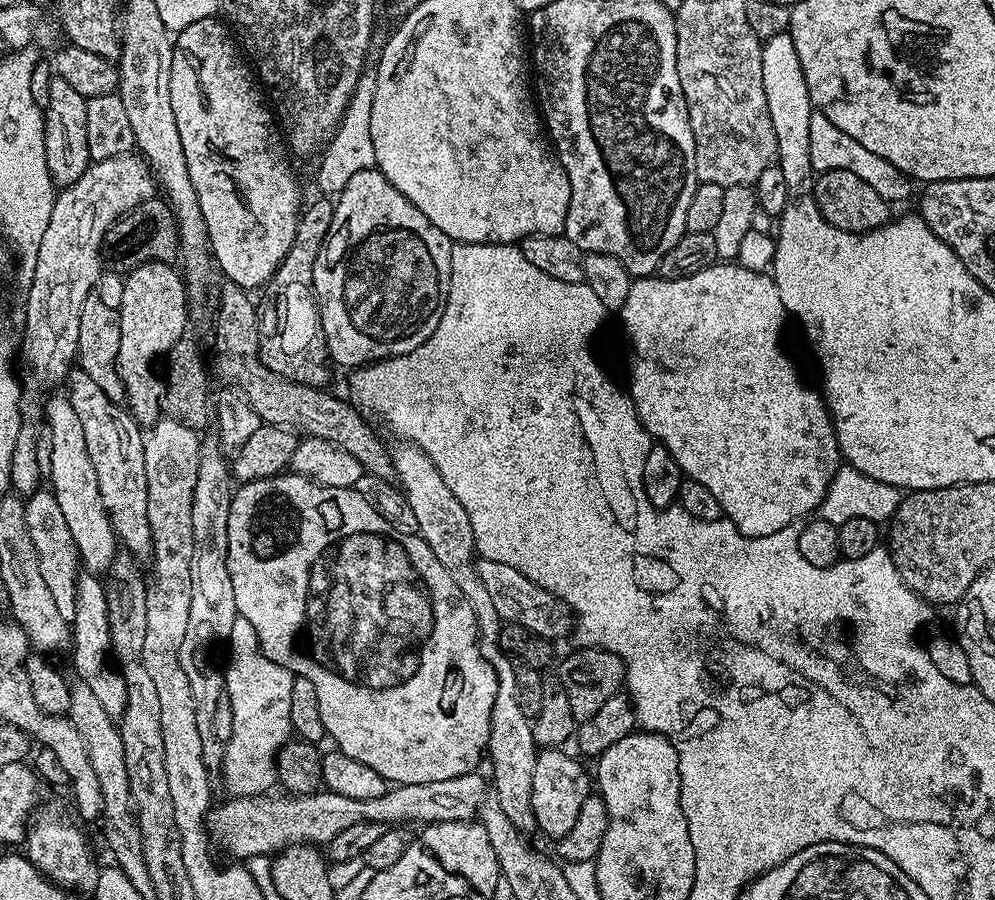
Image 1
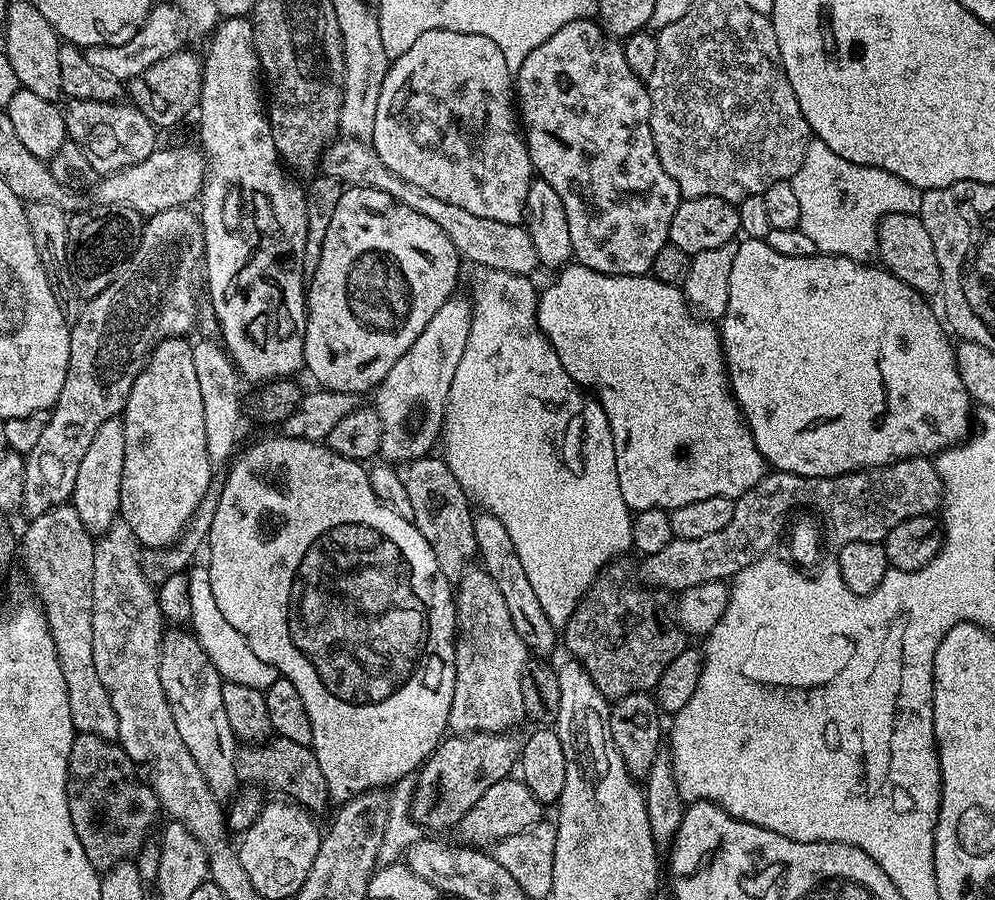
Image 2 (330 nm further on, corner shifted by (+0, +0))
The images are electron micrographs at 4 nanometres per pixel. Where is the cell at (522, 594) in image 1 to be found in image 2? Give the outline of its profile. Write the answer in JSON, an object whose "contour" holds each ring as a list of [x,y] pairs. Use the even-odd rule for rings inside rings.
{"contour":[[[927,456],[896,460],[892,464],[883,464],[881,468],[861,468],[841,476],[799,476],[772,470],[736,500],[734,518],[726,530],[718,530],[718,534],[697,540],[674,538],[666,550],[643,557],[643,579],[657,589],[669,588],[672,594],[679,594],[690,586],[702,586],[702,582],[727,581],[735,577],[737,572],[767,555],[764,548],[772,543],[784,512],[792,504],[816,505],[824,512],[830,529],[840,540],[878,544],[884,541],[890,530],[894,530],[894,526],[898,526],[898,522],[933,515],[943,499],[944,483],[940,481],[935,463]]]}

